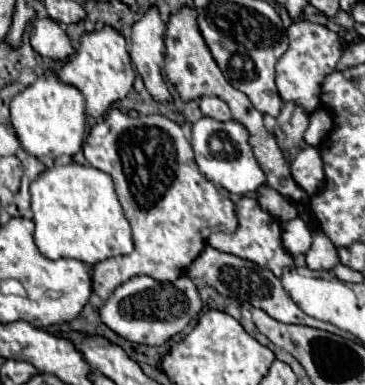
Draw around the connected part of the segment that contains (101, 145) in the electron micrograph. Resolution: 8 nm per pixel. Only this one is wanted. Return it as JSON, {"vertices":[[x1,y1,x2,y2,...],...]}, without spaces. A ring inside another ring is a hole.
{"vertices":[[113,108,103,122,91,128,83,152,93,168,113,178,135,244,129,256,115,256,93,266,93,292,103,302,117,286,135,276,147,274,155,280,177,280,199,256,211,230,237,230,239,220,233,202,199,172,191,144,177,122,159,114,129,118]]}

